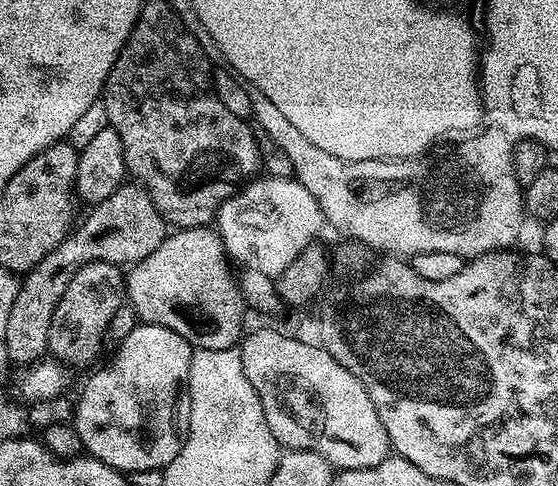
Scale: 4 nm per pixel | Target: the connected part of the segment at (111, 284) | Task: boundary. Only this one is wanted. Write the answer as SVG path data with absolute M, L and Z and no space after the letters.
M90 261L69 279L57 311L53 311L53 323L49 327L47 352L54 360L68 367L87 365L103 349L109 323L113 315L125 304L125 273L122 268L108 261Z

